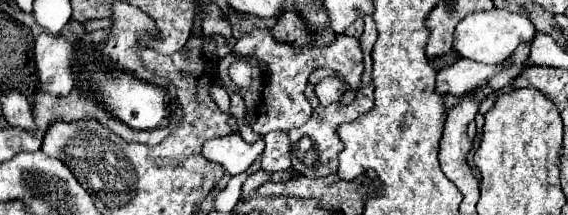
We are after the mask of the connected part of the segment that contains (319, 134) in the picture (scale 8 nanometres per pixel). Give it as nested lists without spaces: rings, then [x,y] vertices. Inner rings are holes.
[[[365,16],[365,32],[361,34],[359,40],[361,40],[363,56],[365,56],[365,72],[363,72],[363,86],[359,88],[353,104],[341,106],[341,104],[339,104],[340,100],[338,100],[325,106],[325,108],[315,108],[313,114],[311,114],[311,118],[309,118],[303,126],[289,130],[289,140],[291,140],[293,146],[297,146],[297,152],[299,152],[299,142],[301,142],[301,138],[307,136],[307,138],[311,138],[311,142],[313,142],[313,146],[315,146],[315,150],[317,150],[317,156],[319,156],[315,166],[307,166],[297,154],[291,154],[293,168],[295,168],[299,174],[303,174],[303,176],[317,176],[317,178],[319,178],[319,176],[337,174],[337,154],[341,152],[341,138],[337,138],[337,126],[343,124],[343,122],[357,120],[361,114],[367,114],[367,112],[373,108],[373,102],[375,102],[373,90],[375,90],[375,86],[373,86],[373,80],[371,80],[371,64],[373,64],[373,60],[371,60],[371,50],[373,50],[373,44],[375,44],[375,40],[377,40],[377,28],[375,28],[375,22],[373,22],[371,16]]]

